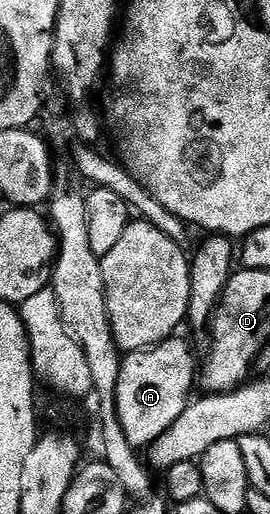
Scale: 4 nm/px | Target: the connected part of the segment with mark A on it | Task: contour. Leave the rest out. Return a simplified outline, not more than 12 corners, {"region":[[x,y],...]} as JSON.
{"region":[[179,335],[122,358],[126,439],[146,450],[192,400],[192,342]]}

